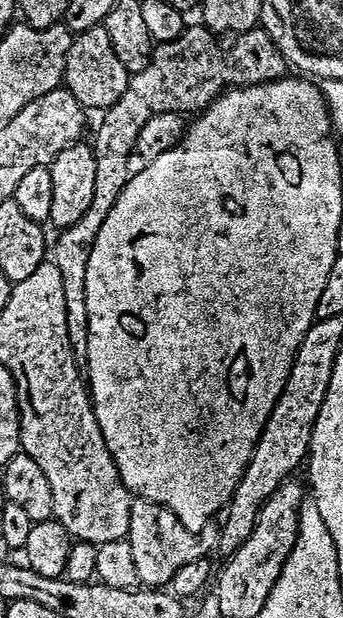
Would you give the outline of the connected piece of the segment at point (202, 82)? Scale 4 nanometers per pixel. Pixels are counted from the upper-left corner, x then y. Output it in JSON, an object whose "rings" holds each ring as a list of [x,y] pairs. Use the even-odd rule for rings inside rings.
{"rings":[[[188,25],[176,37],[167,43],[157,44],[148,65],[144,69],[133,72],[128,81],[128,89],[120,93],[120,101],[105,108],[101,112],[102,120],[98,123],[98,132],[92,138],[94,156],[96,157],[96,186],[92,189],[92,201],[84,212],[84,217],[76,221],[76,225],[68,225],[57,232],[52,239],[52,261],[56,269],[60,269],[60,278],[64,285],[64,317],[68,320],[68,341],[72,345],[74,360],[79,369],[85,368],[88,357],[88,305],[84,301],[84,273],[88,273],[88,257],[92,253],[92,245],[96,241],[96,233],[100,233],[100,225],[104,225],[104,217],[108,217],[108,209],[116,205],[116,197],[124,189],[127,179],[132,174],[132,167],[126,164],[126,158],[134,155],[136,137],[140,137],[140,129],[144,129],[148,117],[165,111],[179,113],[198,113],[217,95],[231,87],[251,87],[257,83],[267,83],[273,79],[281,79],[287,74],[288,64],[284,56],[276,49],[272,37],[262,26],[235,34],[234,43],[220,42],[219,36],[207,29],[205,25]]]}

